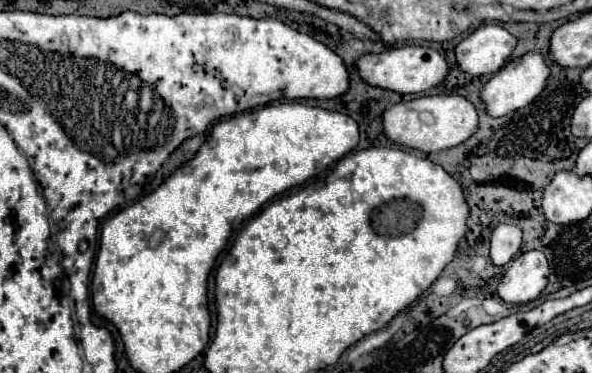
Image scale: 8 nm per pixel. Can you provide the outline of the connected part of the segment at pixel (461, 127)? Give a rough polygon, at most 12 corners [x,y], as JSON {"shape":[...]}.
{"shape":[[458,95],[418,97],[382,113],[388,141],[450,149],[478,127]]}

